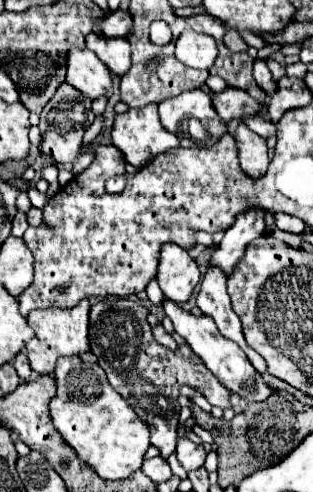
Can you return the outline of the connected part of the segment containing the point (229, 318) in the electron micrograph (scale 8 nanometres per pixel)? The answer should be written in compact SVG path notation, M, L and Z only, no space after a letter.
M208 269L206 277L204 277L202 285L200 285L200 293L196 297L196 305L204 311L204 315L214 319L218 331L226 339L232 339L234 343L240 345L240 349L248 355L250 363L254 365L254 369L258 373L266 371L266 361L254 349L250 349L248 343L244 341L242 323L240 323L238 315L232 311L232 305L230 305L228 293L226 293L226 277L224 277L222 271Z

